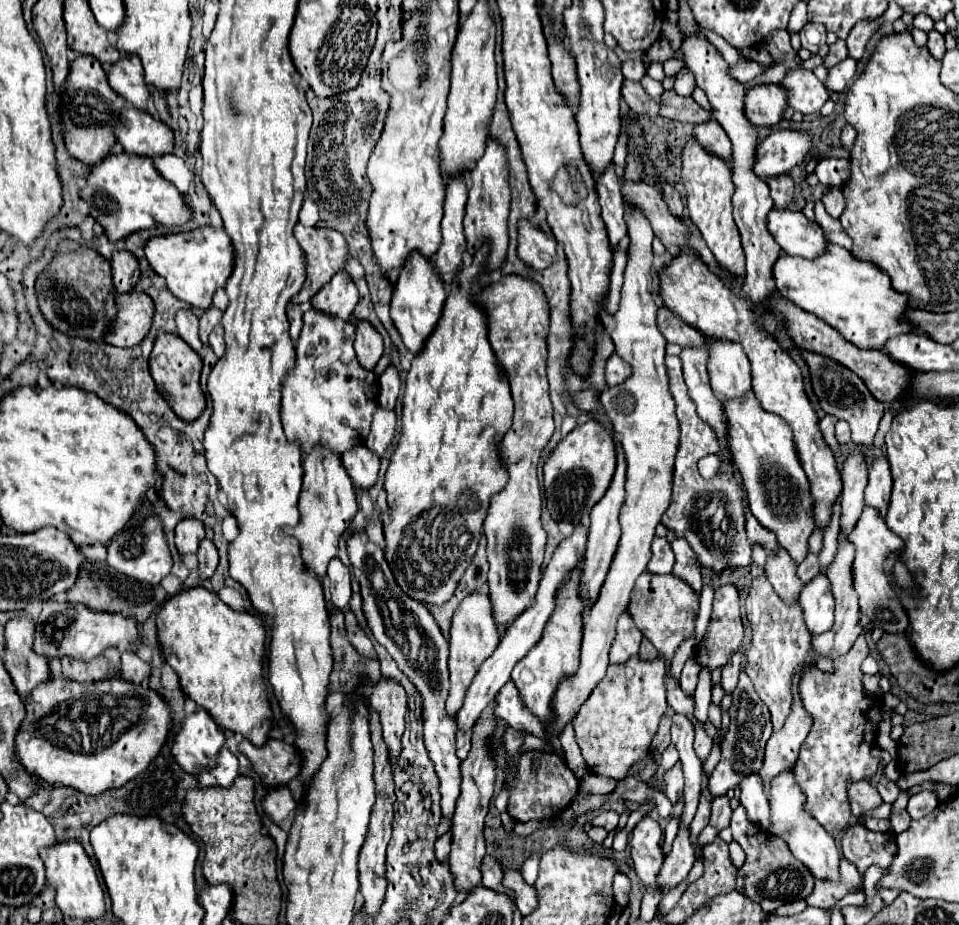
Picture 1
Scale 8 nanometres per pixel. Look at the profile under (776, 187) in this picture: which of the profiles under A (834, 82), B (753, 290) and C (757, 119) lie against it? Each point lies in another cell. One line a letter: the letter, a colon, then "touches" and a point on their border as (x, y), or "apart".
A: apart
B: touches (770, 193)
C: apart

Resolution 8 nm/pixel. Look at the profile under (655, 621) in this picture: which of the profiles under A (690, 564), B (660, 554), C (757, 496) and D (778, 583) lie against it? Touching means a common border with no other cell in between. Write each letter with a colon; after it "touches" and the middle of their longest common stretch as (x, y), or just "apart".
A: touches (685, 583)
B: touches (657, 575)
C: apart
D: apart

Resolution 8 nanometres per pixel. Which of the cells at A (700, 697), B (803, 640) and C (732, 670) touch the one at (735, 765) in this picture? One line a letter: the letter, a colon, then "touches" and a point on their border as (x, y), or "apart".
A: apart
B: touches (759, 698)
C: touches (737, 681)

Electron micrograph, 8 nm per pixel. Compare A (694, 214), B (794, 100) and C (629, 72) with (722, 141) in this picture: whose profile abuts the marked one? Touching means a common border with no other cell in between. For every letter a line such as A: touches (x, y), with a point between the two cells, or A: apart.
A: touches (705, 150)
B: apart
C: apart

